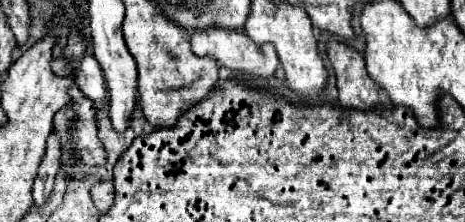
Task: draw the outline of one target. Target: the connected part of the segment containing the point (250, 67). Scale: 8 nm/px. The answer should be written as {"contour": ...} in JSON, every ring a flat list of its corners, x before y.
{"contour":[[200,31,192,35,192,53,198,57,212,57,218,65,224,65,236,73,248,73,254,79,272,79,280,61,276,59,276,51,272,47,256,47,246,33,232,33,232,31]]}

